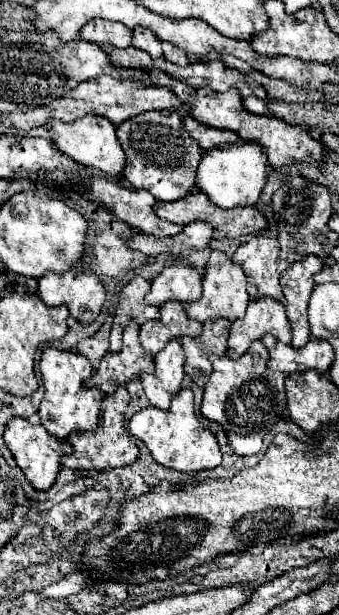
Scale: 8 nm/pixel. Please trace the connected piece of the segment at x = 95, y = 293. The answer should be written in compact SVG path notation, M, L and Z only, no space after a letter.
M76 264L72 270L64 272L64 274L54 274L54 272L44 274L38 280L38 288L40 288L38 296L42 298L42 302L46 306L66 306L70 310L70 316L74 316L76 322L80 322L82 326L92 324L98 318L98 314L106 302L106 290L104 290L100 278L94 272L84 270L82 264Z

